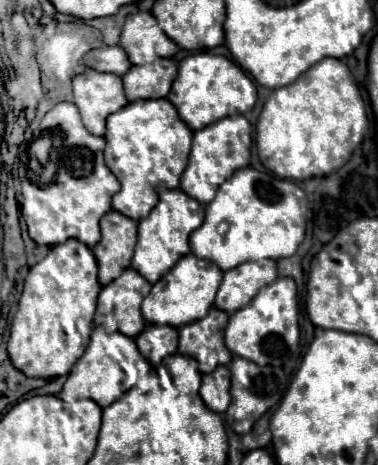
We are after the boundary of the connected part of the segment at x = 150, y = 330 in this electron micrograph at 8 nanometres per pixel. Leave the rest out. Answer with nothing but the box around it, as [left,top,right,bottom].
[136,326,178,366]

